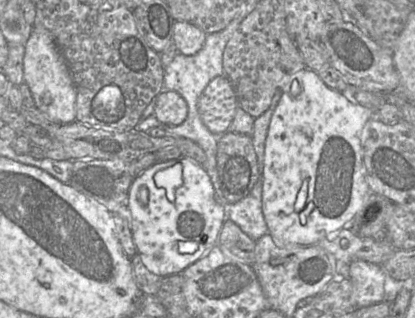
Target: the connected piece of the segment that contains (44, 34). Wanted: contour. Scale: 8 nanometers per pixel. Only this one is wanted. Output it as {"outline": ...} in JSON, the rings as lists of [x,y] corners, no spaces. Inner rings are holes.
{"outline":[[[33,26],[31,35],[25,43],[24,83],[28,85],[38,110],[47,117],[63,124],[75,121],[76,89],[72,76],[53,37],[43,26]]]}

